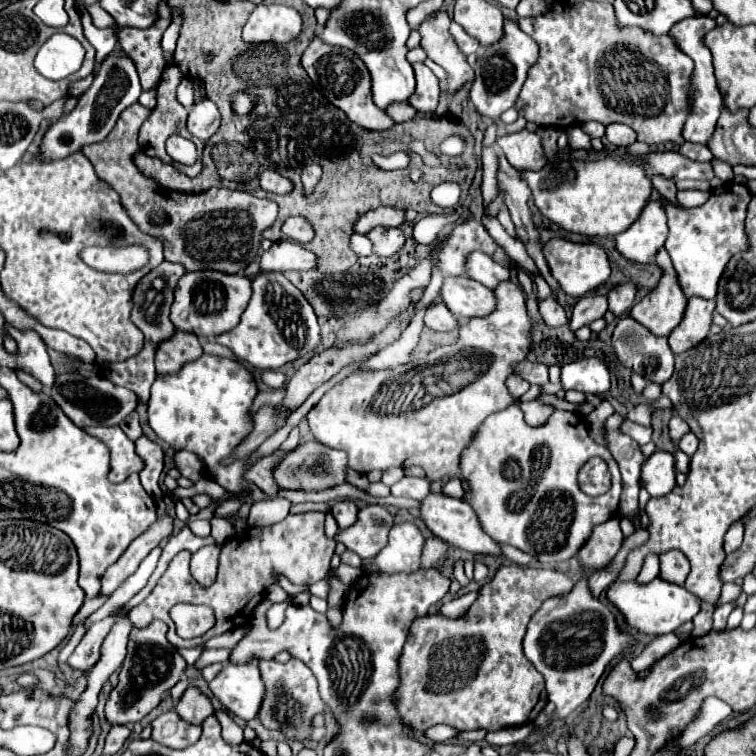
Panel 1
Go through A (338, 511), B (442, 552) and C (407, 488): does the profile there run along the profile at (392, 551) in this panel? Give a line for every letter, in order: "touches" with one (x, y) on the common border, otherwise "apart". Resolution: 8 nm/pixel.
A: apart
B: touches (421, 553)
C: apart

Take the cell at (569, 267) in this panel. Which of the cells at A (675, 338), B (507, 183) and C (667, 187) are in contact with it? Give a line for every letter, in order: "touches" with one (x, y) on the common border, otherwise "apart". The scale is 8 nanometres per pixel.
A: apart
B: touches (548, 268)
C: apart

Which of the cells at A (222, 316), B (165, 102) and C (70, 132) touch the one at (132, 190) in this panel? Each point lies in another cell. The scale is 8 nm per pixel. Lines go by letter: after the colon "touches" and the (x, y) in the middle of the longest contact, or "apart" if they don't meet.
A: touches (215, 269)
B: touches (140, 128)
C: touches (111, 129)

